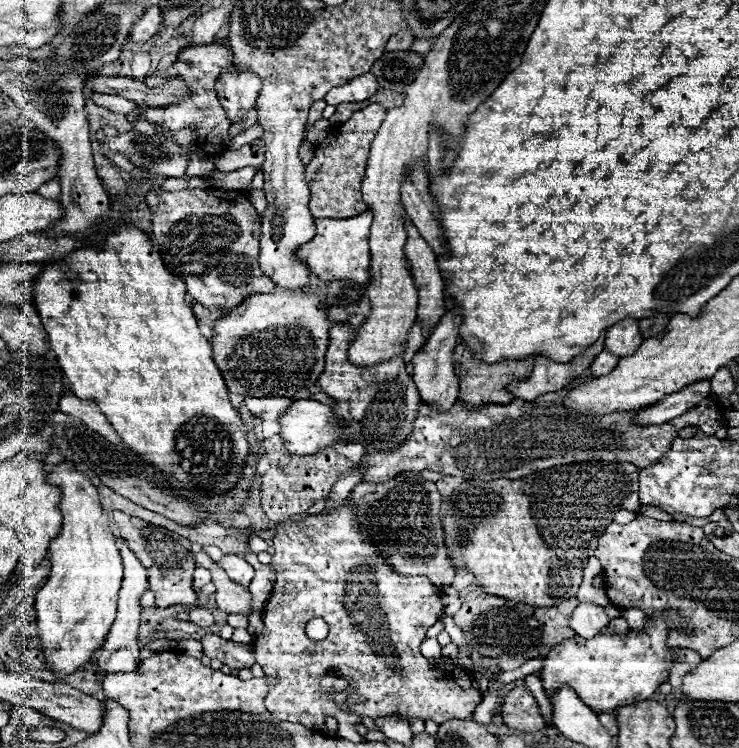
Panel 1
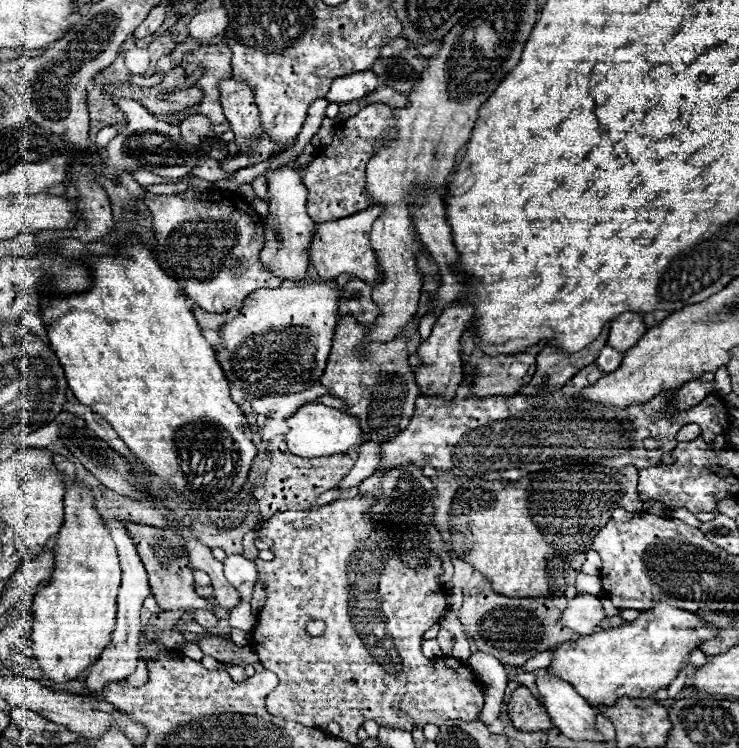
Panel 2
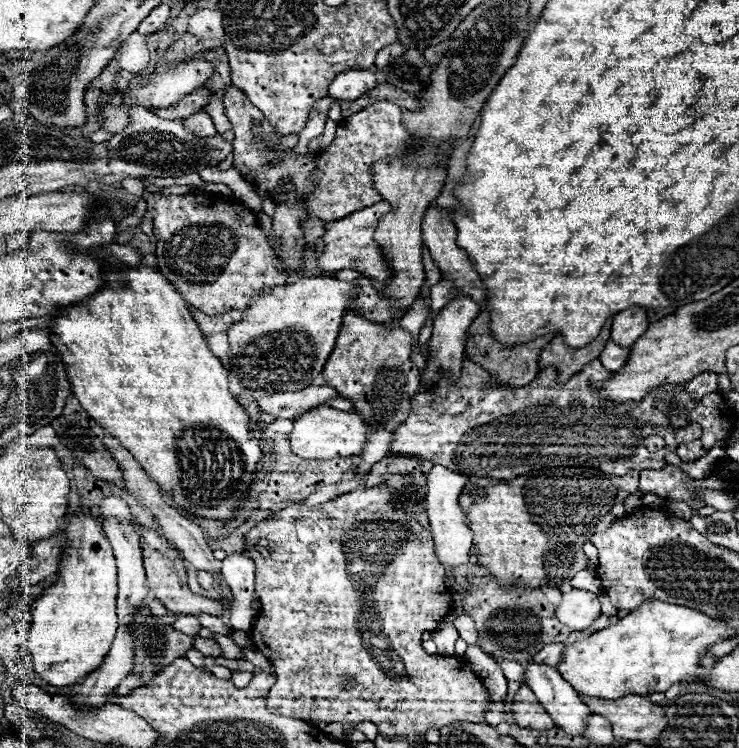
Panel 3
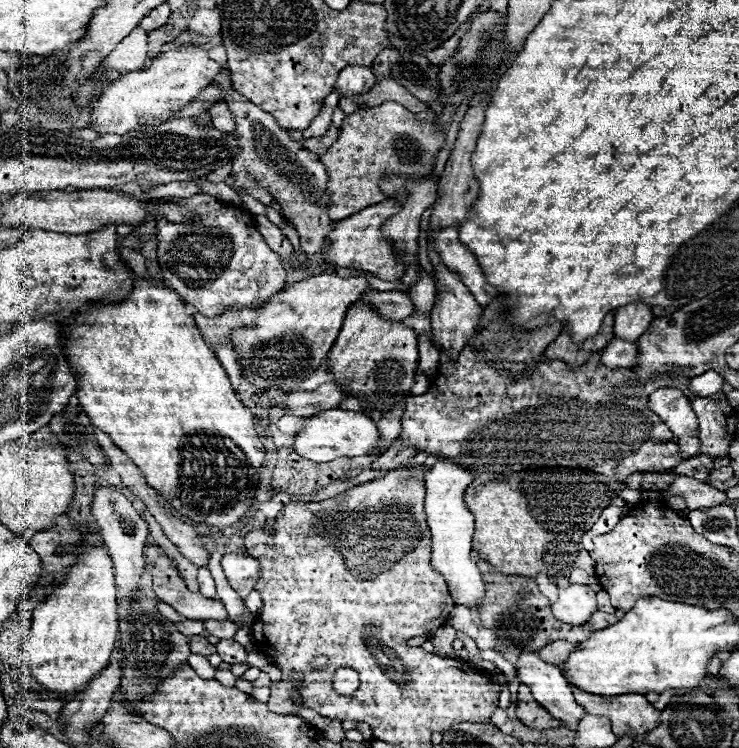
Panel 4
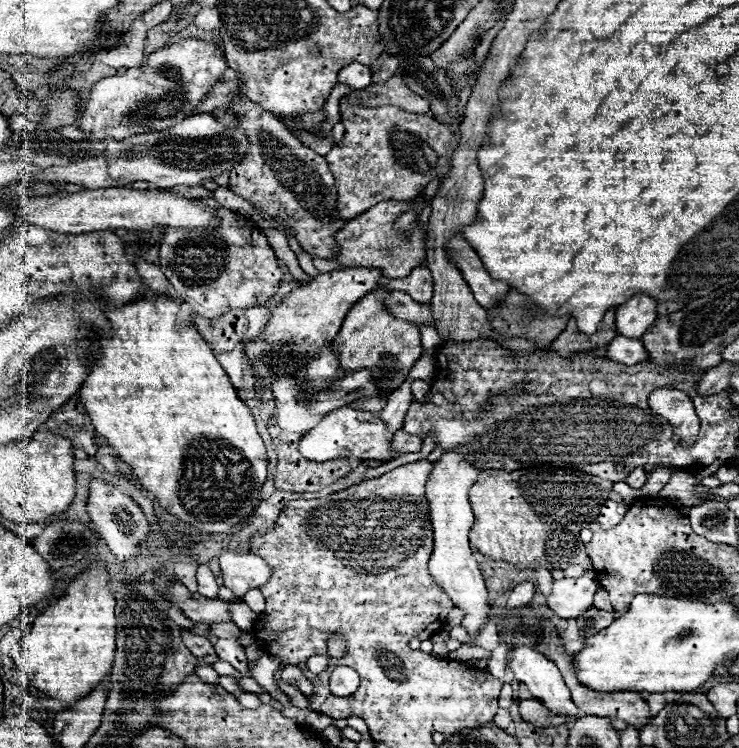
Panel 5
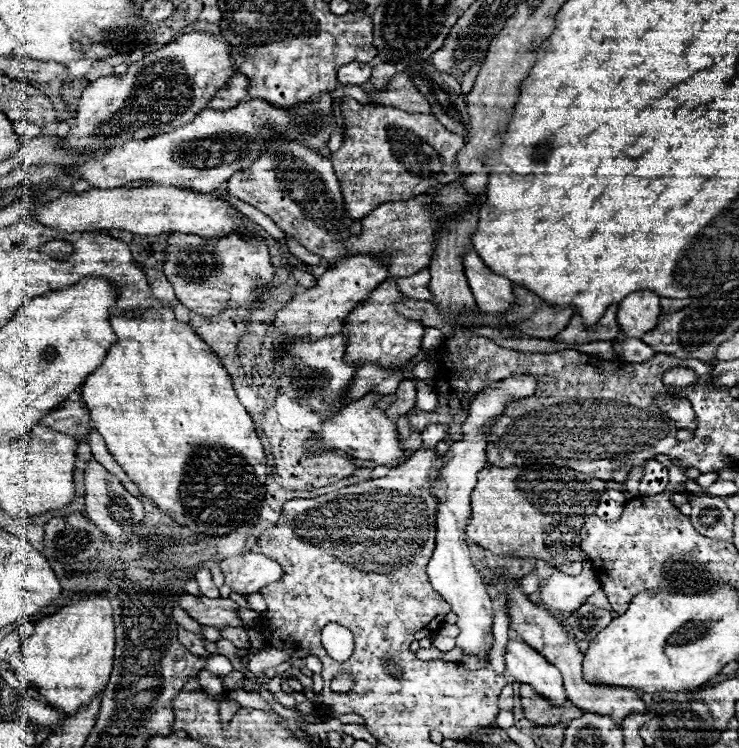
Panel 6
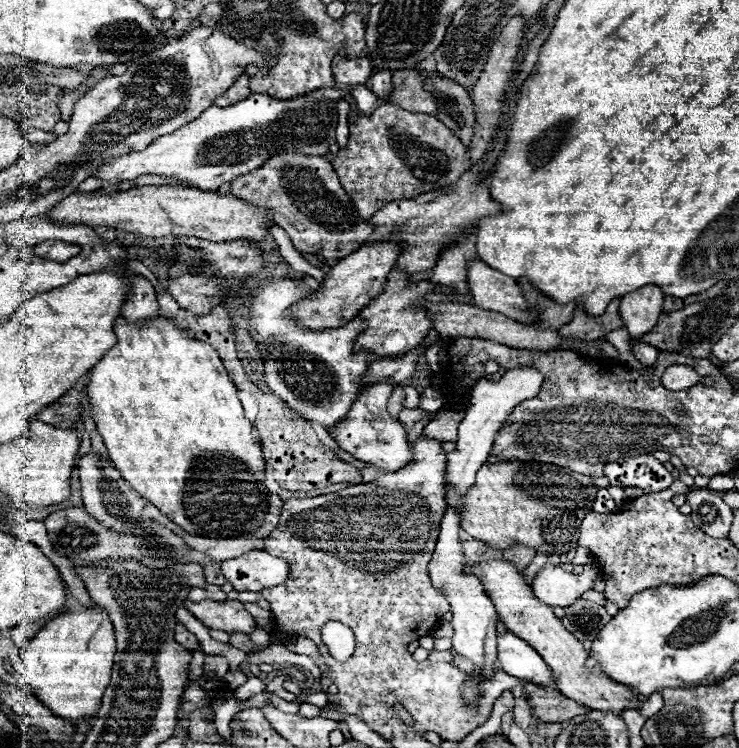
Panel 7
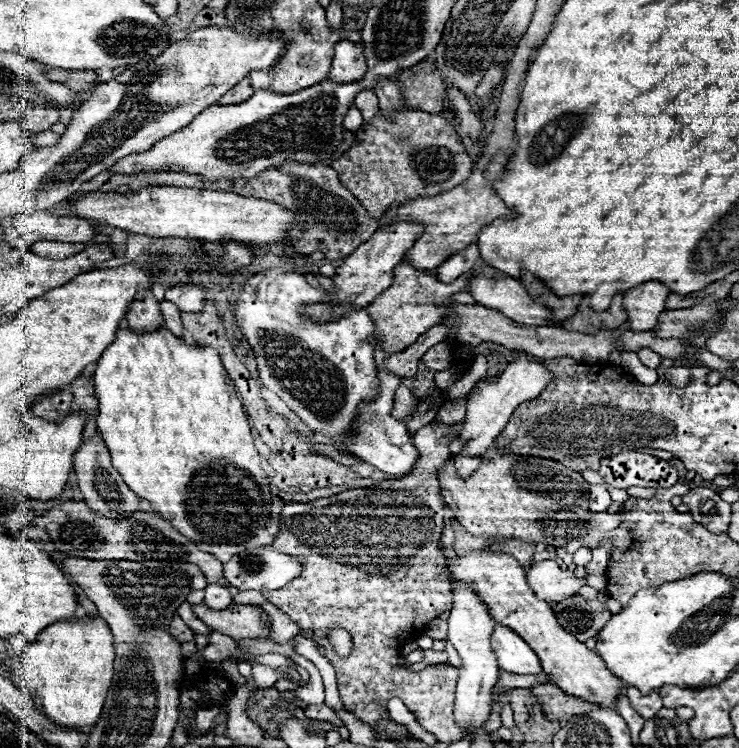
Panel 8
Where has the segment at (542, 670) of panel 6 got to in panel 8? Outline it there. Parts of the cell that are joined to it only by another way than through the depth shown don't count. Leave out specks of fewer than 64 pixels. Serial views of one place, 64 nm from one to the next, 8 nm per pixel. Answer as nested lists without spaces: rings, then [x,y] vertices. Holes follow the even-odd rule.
[[[496,626],[492,634],[492,648],[498,656],[498,664],[502,670],[512,672],[512,674],[542,674],[540,658],[536,652],[510,628],[506,626]]]

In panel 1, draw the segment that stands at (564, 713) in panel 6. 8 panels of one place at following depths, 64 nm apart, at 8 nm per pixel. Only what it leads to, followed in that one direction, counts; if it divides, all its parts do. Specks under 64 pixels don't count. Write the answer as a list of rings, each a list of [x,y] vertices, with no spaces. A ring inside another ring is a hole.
[[[516,686],[504,696],[502,720],[506,726],[516,728],[520,732],[536,732],[546,728],[540,708],[526,686]]]

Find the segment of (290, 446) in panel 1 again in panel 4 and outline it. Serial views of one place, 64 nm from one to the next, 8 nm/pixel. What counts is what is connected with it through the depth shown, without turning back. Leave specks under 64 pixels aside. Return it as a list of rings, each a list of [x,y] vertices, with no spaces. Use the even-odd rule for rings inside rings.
[[[324,410],[324,414],[314,414],[306,418],[304,426],[296,432],[294,438],[294,450],[312,462],[330,462],[340,456],[368,456],[374,452],[374,446],[378,444],[378,430],[376,424],[362,412],[352,410]]]

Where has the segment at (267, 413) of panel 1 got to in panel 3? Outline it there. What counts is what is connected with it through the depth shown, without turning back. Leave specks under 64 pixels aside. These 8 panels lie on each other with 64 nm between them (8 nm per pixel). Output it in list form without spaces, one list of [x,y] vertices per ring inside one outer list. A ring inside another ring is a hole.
[[[308,386],[298,392],[278,392],[272,396],[264,396],[258,400],[260,412],[268,412],[274,418],[294,420],[296,416],[322,406],[328,398],[336,398],[336,390],[330,386]]]

